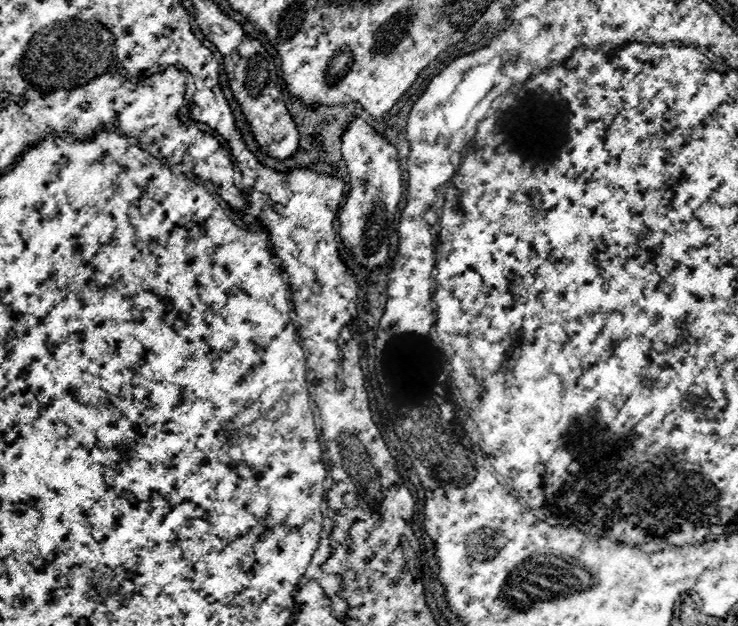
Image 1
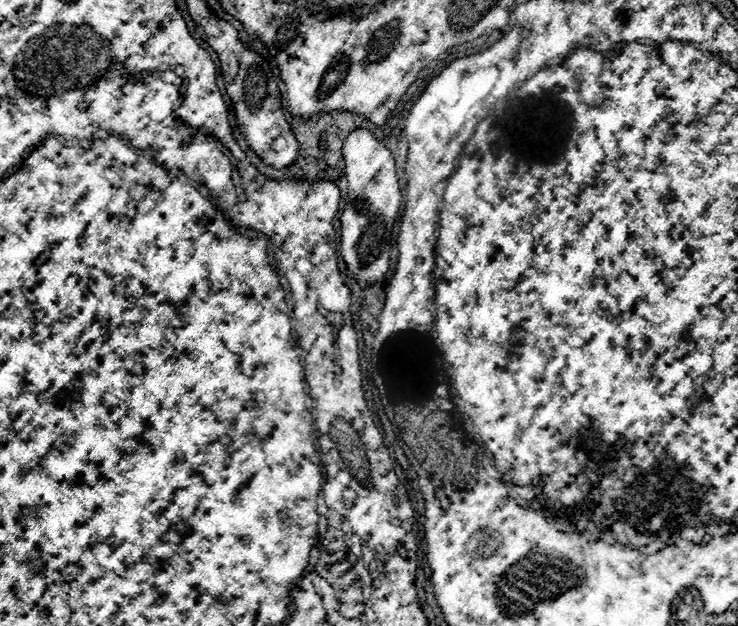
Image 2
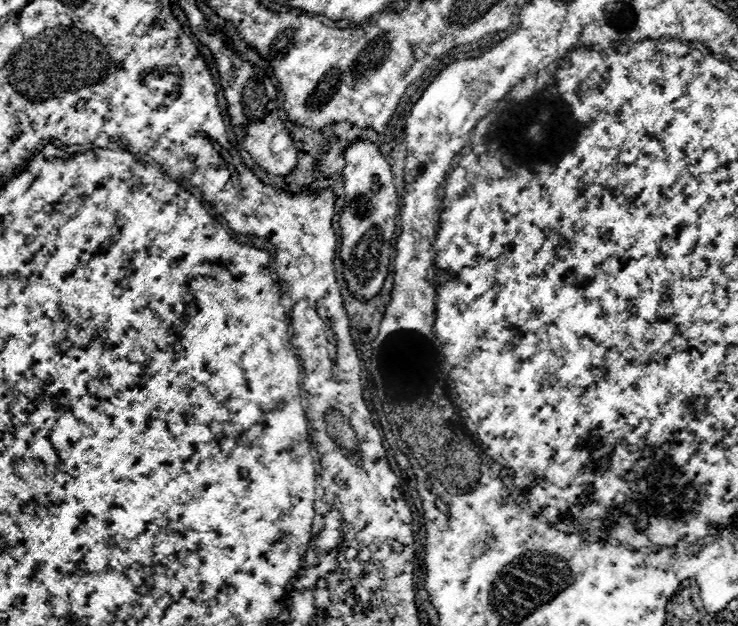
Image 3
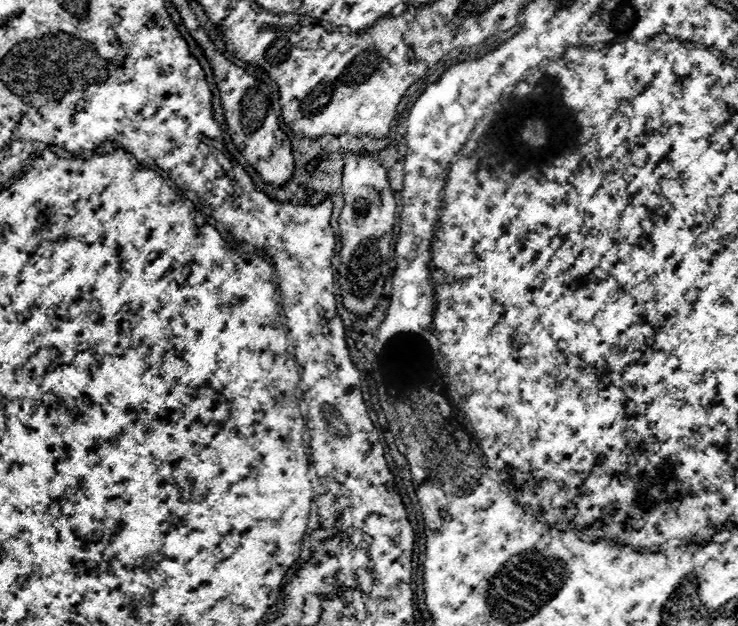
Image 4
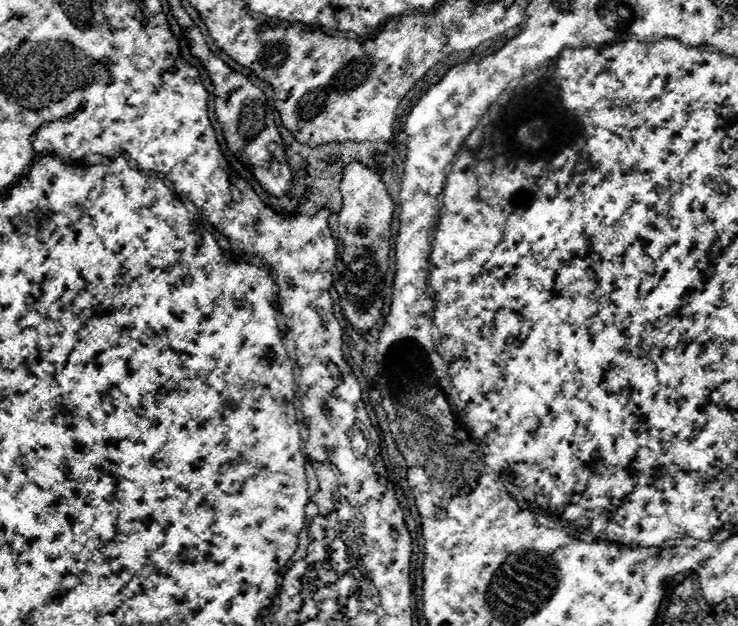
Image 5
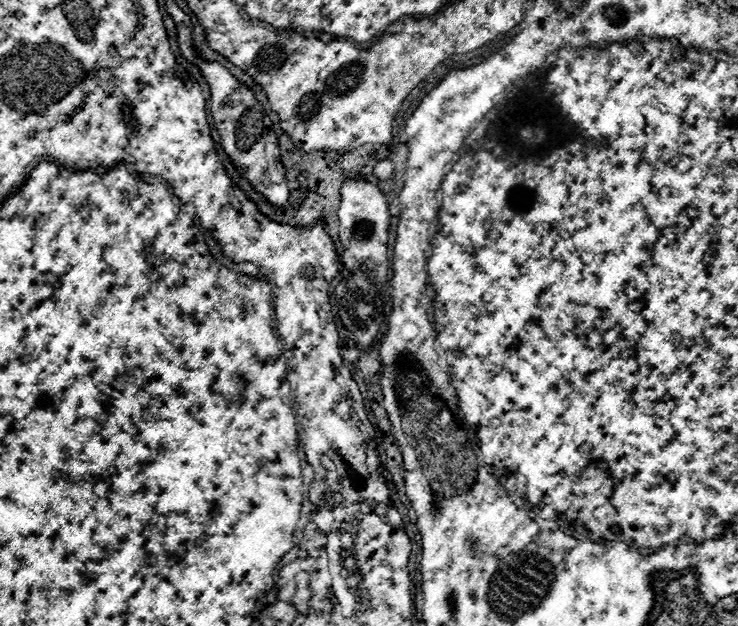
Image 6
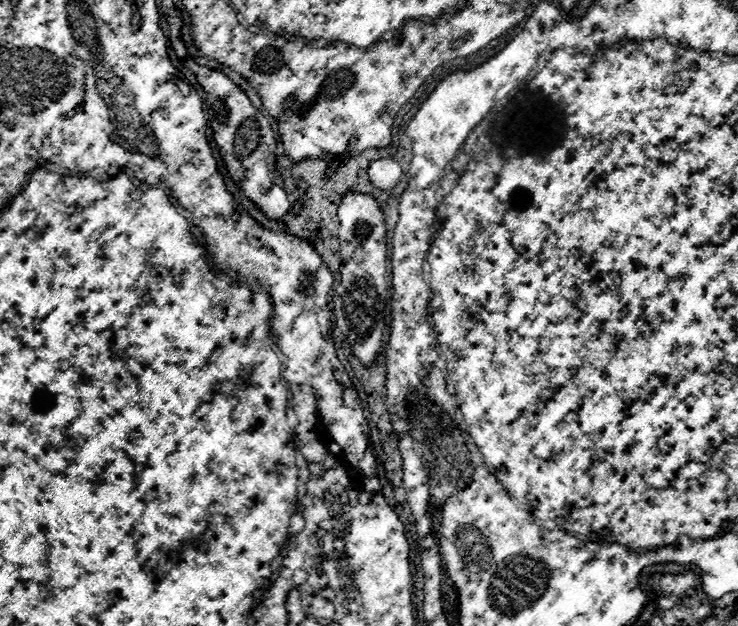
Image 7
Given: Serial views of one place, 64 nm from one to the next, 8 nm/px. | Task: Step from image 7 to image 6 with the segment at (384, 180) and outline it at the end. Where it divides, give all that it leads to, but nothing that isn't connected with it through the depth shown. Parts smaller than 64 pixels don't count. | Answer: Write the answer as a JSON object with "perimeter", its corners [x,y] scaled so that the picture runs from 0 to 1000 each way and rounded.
{"perimeter":[[[520,256],[520,259],[509,262],[509,268],[507,268],[507,281],[512,288],[526,288],[526,284],[531,284],[531,278],[534,278],[534,262],[528,256]]]}

